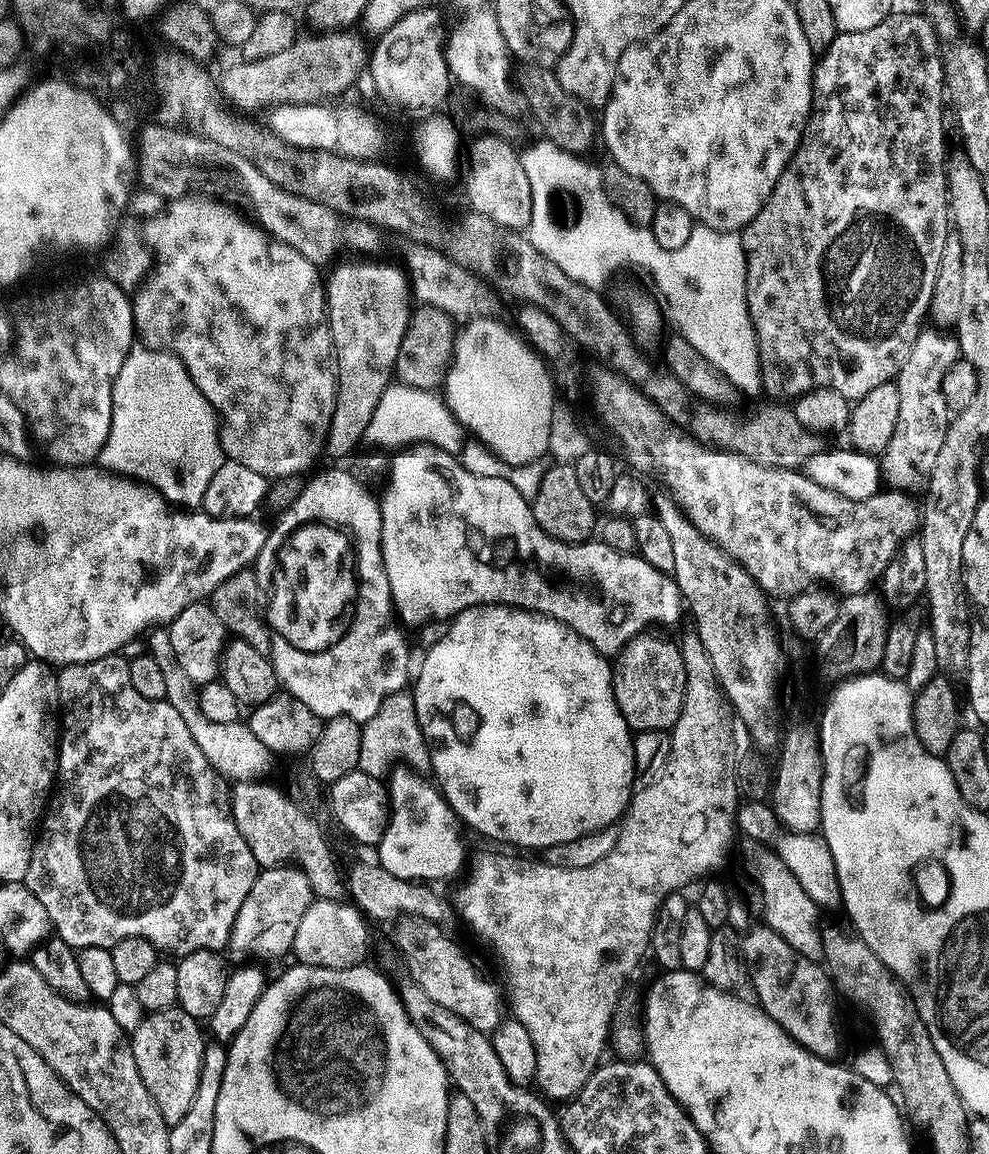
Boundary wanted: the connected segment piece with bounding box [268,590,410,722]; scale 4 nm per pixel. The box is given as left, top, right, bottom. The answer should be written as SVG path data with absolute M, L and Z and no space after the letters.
M359 591L354 601L354 614L355 616L357 614L357 617L354 616L349 621L339 641L321 652L303 652L277 635L269 639L268 657L276 671L279 687L294 698L298 698L302 706L306 706L314 715L325 721L338 718L339 715L345 715L346 718L359 722L368 721L374 717L388 696L405 691L410 684L408 640L404 637L405 629L394 619L392 596L387 592L374 594Z

